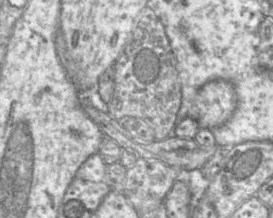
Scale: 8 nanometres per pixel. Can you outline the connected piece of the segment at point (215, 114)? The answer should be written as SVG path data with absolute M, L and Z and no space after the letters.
M213 80L199 89L188 117L195 119L200 128L214 129L231 118L236 106L233 85L225 80Z

